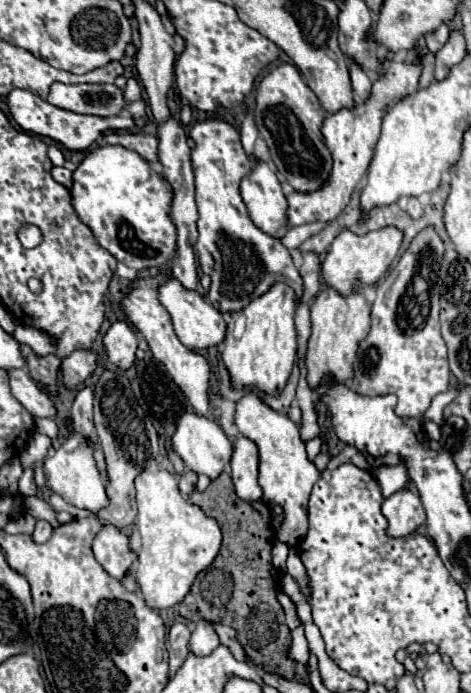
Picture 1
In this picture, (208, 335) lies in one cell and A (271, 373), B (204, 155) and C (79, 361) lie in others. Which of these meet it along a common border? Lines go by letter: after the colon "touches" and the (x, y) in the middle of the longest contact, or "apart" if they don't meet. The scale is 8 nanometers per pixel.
A: touches (225, 331)
B: touches (216, 307)
C: apart

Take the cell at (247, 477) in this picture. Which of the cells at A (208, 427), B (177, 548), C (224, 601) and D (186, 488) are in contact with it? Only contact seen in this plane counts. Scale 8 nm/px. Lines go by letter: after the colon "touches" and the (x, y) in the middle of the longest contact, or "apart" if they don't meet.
A: touches (231, 455)
B: apart
C: touches (235, 492)
D: apart

